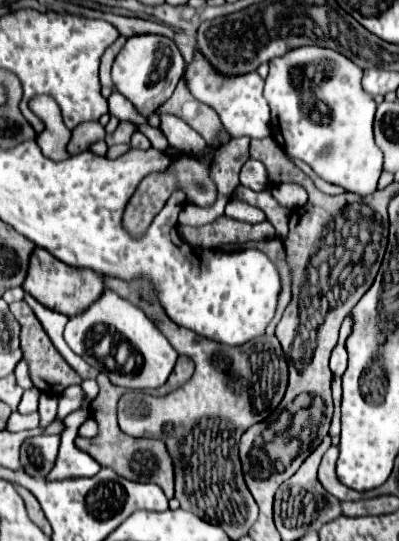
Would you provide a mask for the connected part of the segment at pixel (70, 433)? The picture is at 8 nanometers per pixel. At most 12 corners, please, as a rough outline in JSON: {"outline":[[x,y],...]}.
{"outline":[[72,411],[64,419],[54,469],[46,481],[92,477],[100,465],[74,445],[88,411]]}

